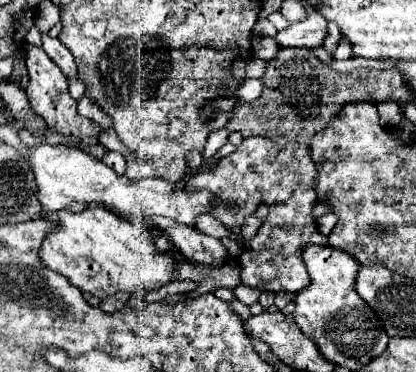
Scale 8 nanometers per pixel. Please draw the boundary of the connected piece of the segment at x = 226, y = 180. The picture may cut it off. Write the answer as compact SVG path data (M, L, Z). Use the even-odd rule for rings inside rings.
M251 136L245 138L243 144L229 154L227 158L221 158L221 162L205 172L197 172L187 186L197 188L209 188L217 198L227 200L235 198L239 202L237 210L227 212L225 208L215 210L213 216L221 220L227 228L235 232L233 240L241 244L241 282L251 288L259 288L263 292L293 292L309 286L309 272L305 270L305 262L301 262L301 250L309 244L325 246L327 236L323 236L317 230L315 220L311 218L311 210L315 206L315 190L313 190L313 178L317 174L317 168L311 160L309 146L289 142L283 148L277 146L271 140ZM265 204L269 208L269 216L259 228L259 234L243 242L239 238L239 228L247 214L253 214L257 206Z

